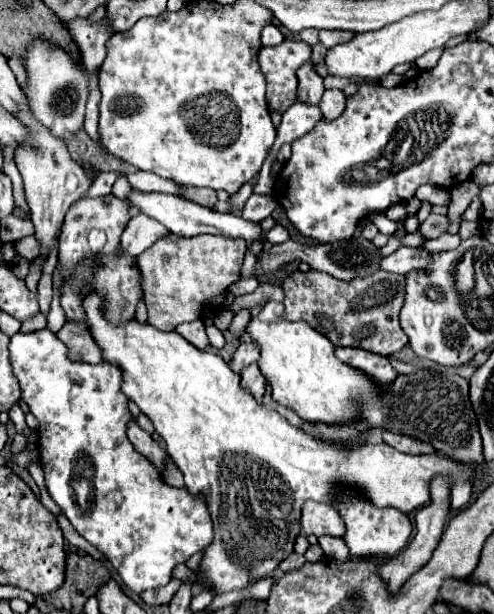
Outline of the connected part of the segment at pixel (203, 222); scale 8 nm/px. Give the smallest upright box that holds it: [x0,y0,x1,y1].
[127,191,267,245]

